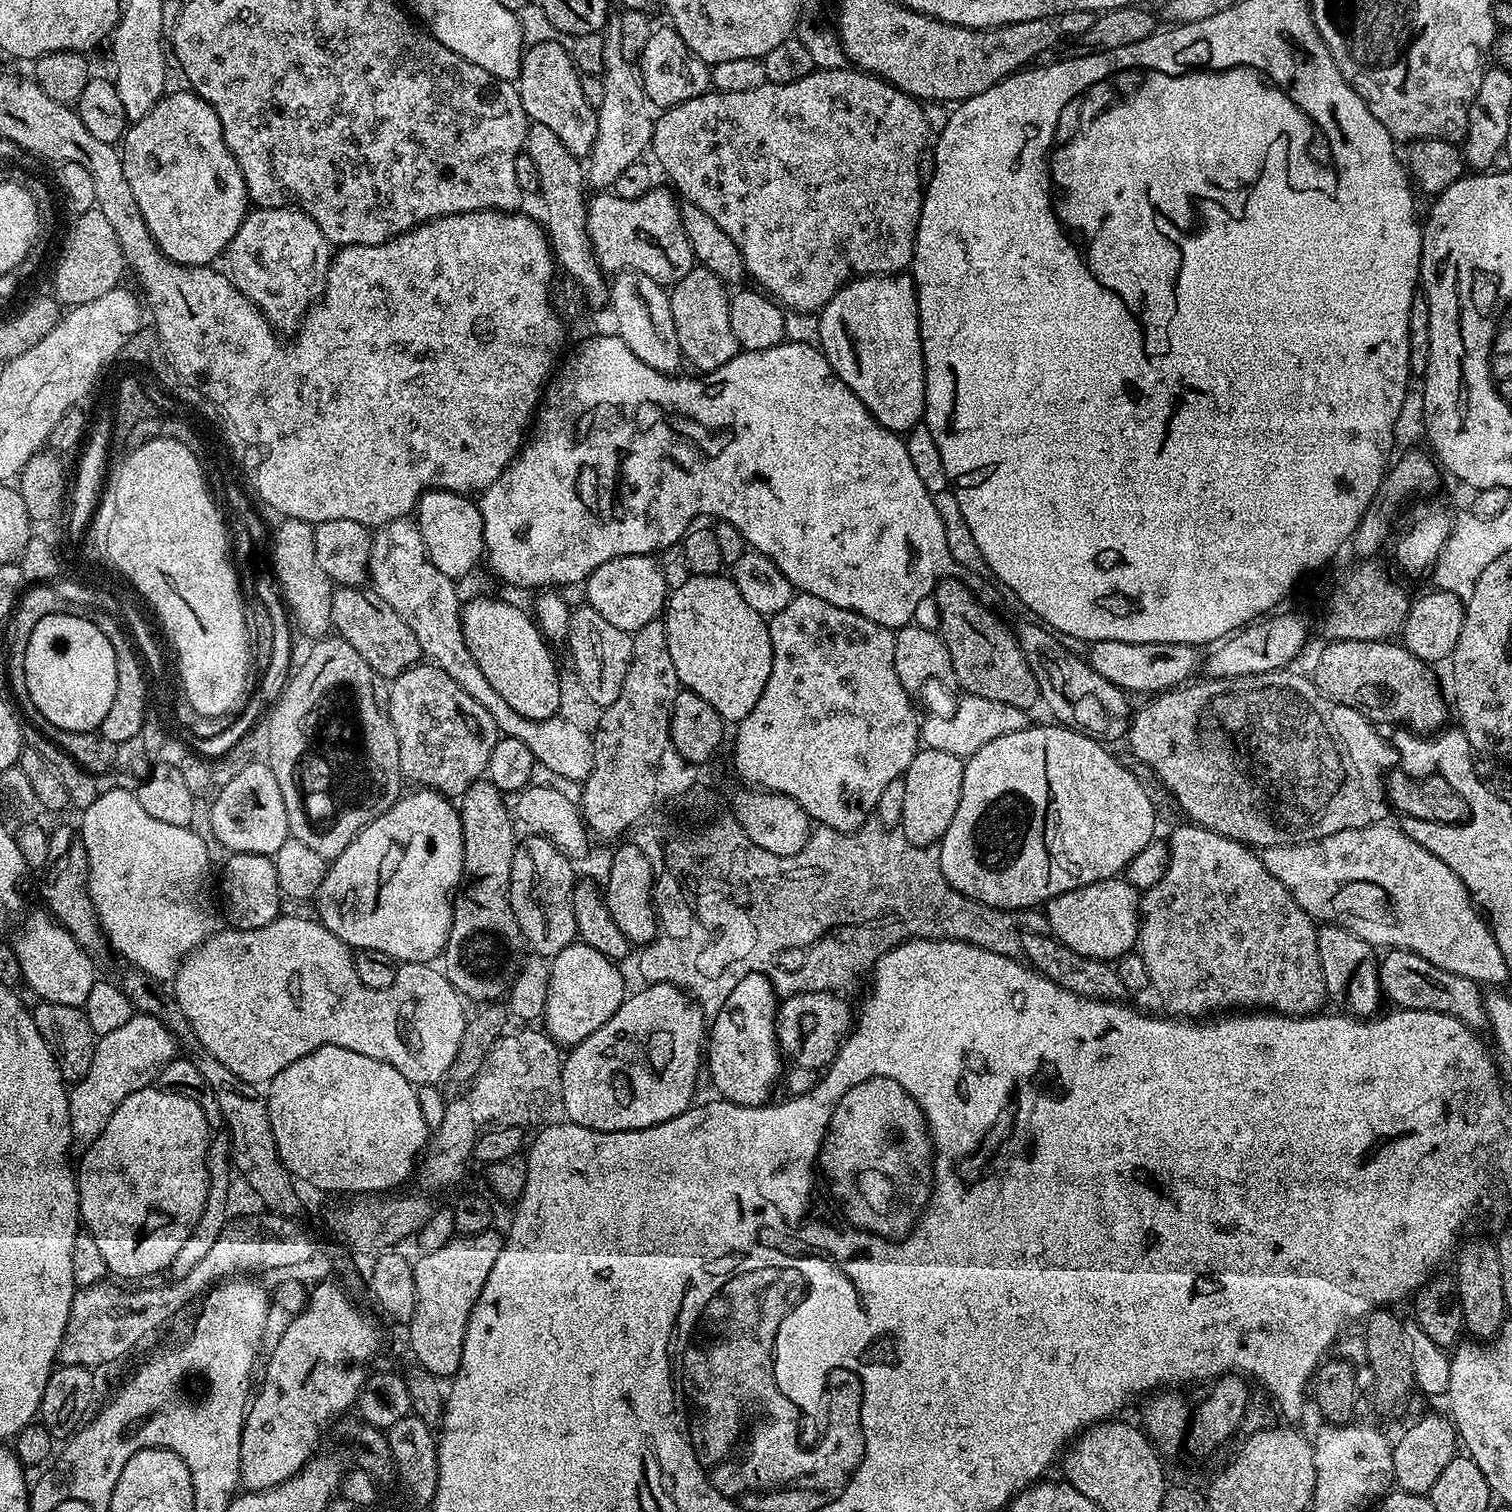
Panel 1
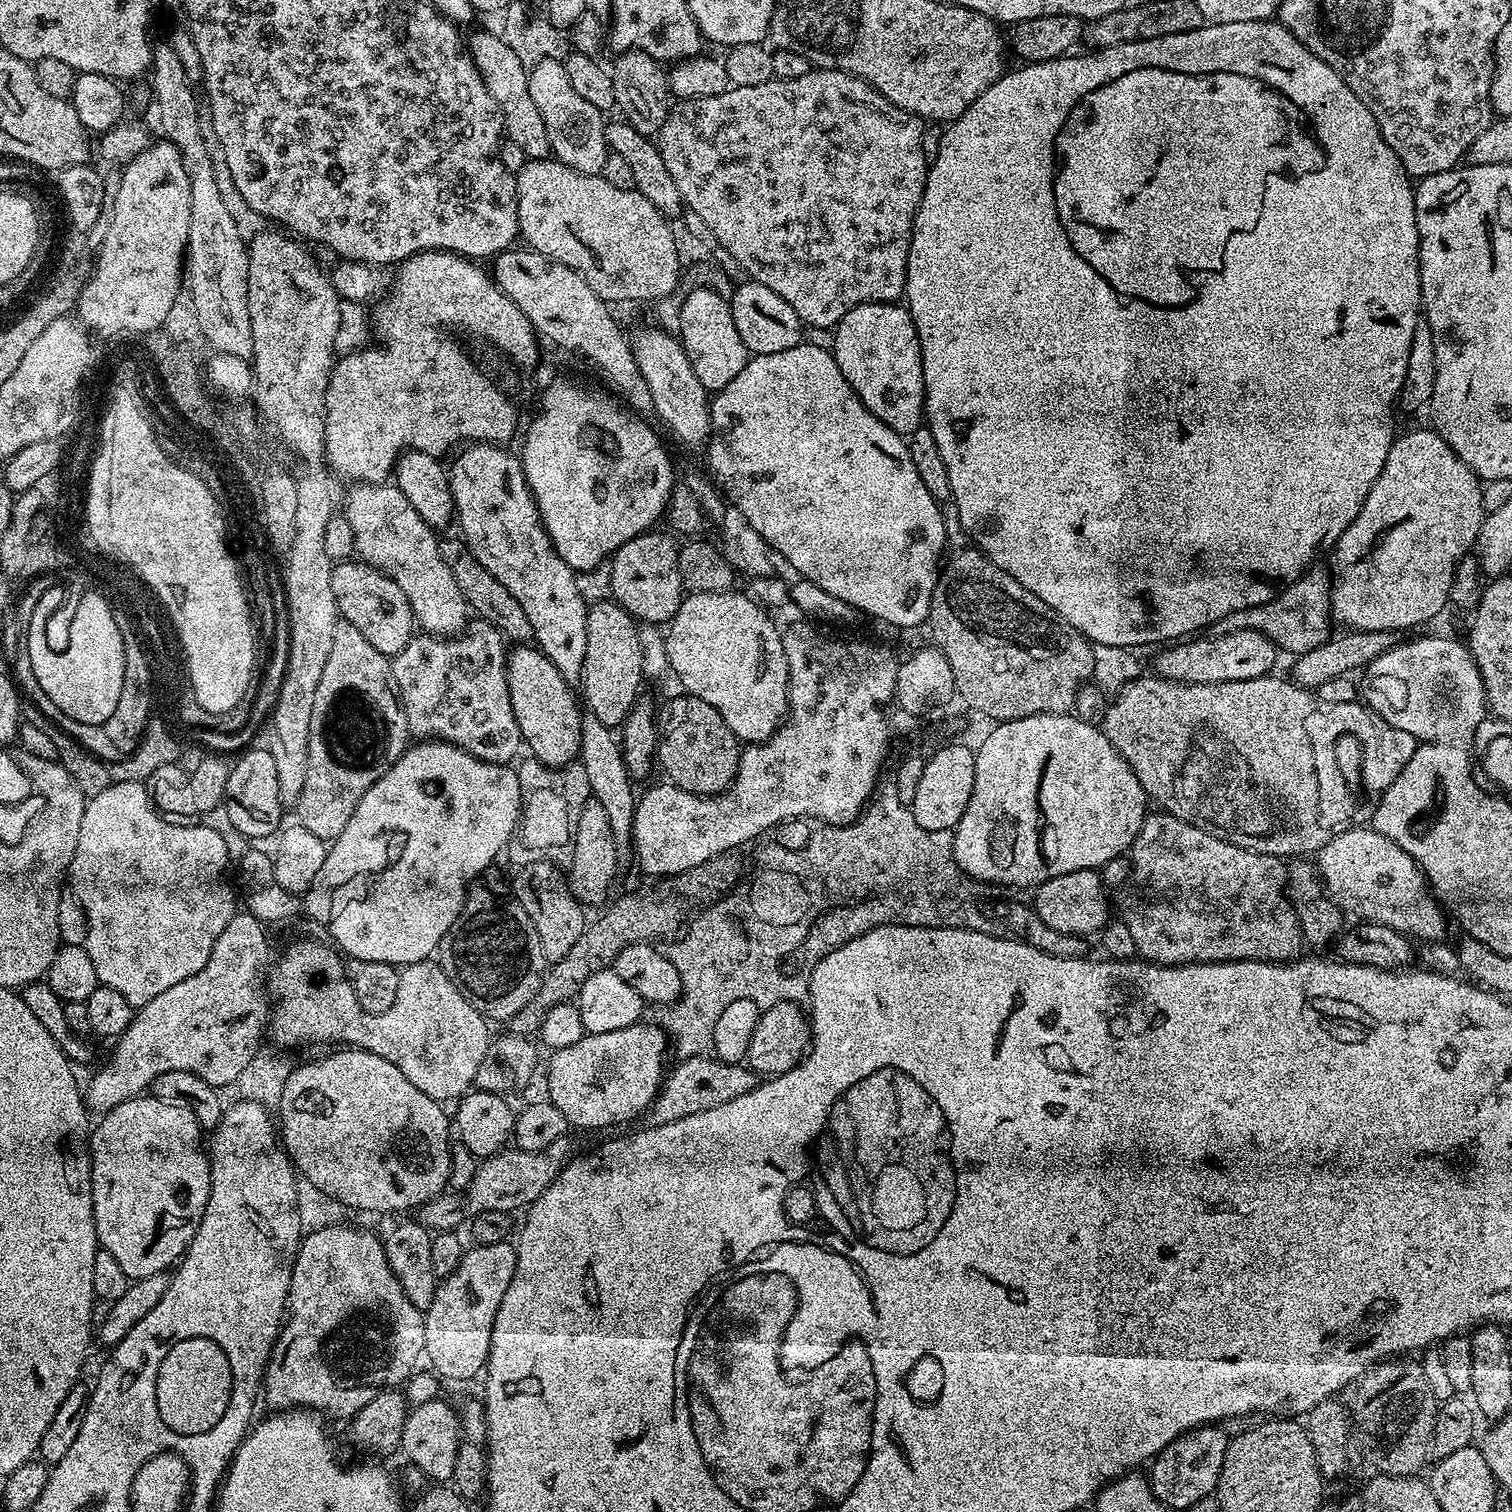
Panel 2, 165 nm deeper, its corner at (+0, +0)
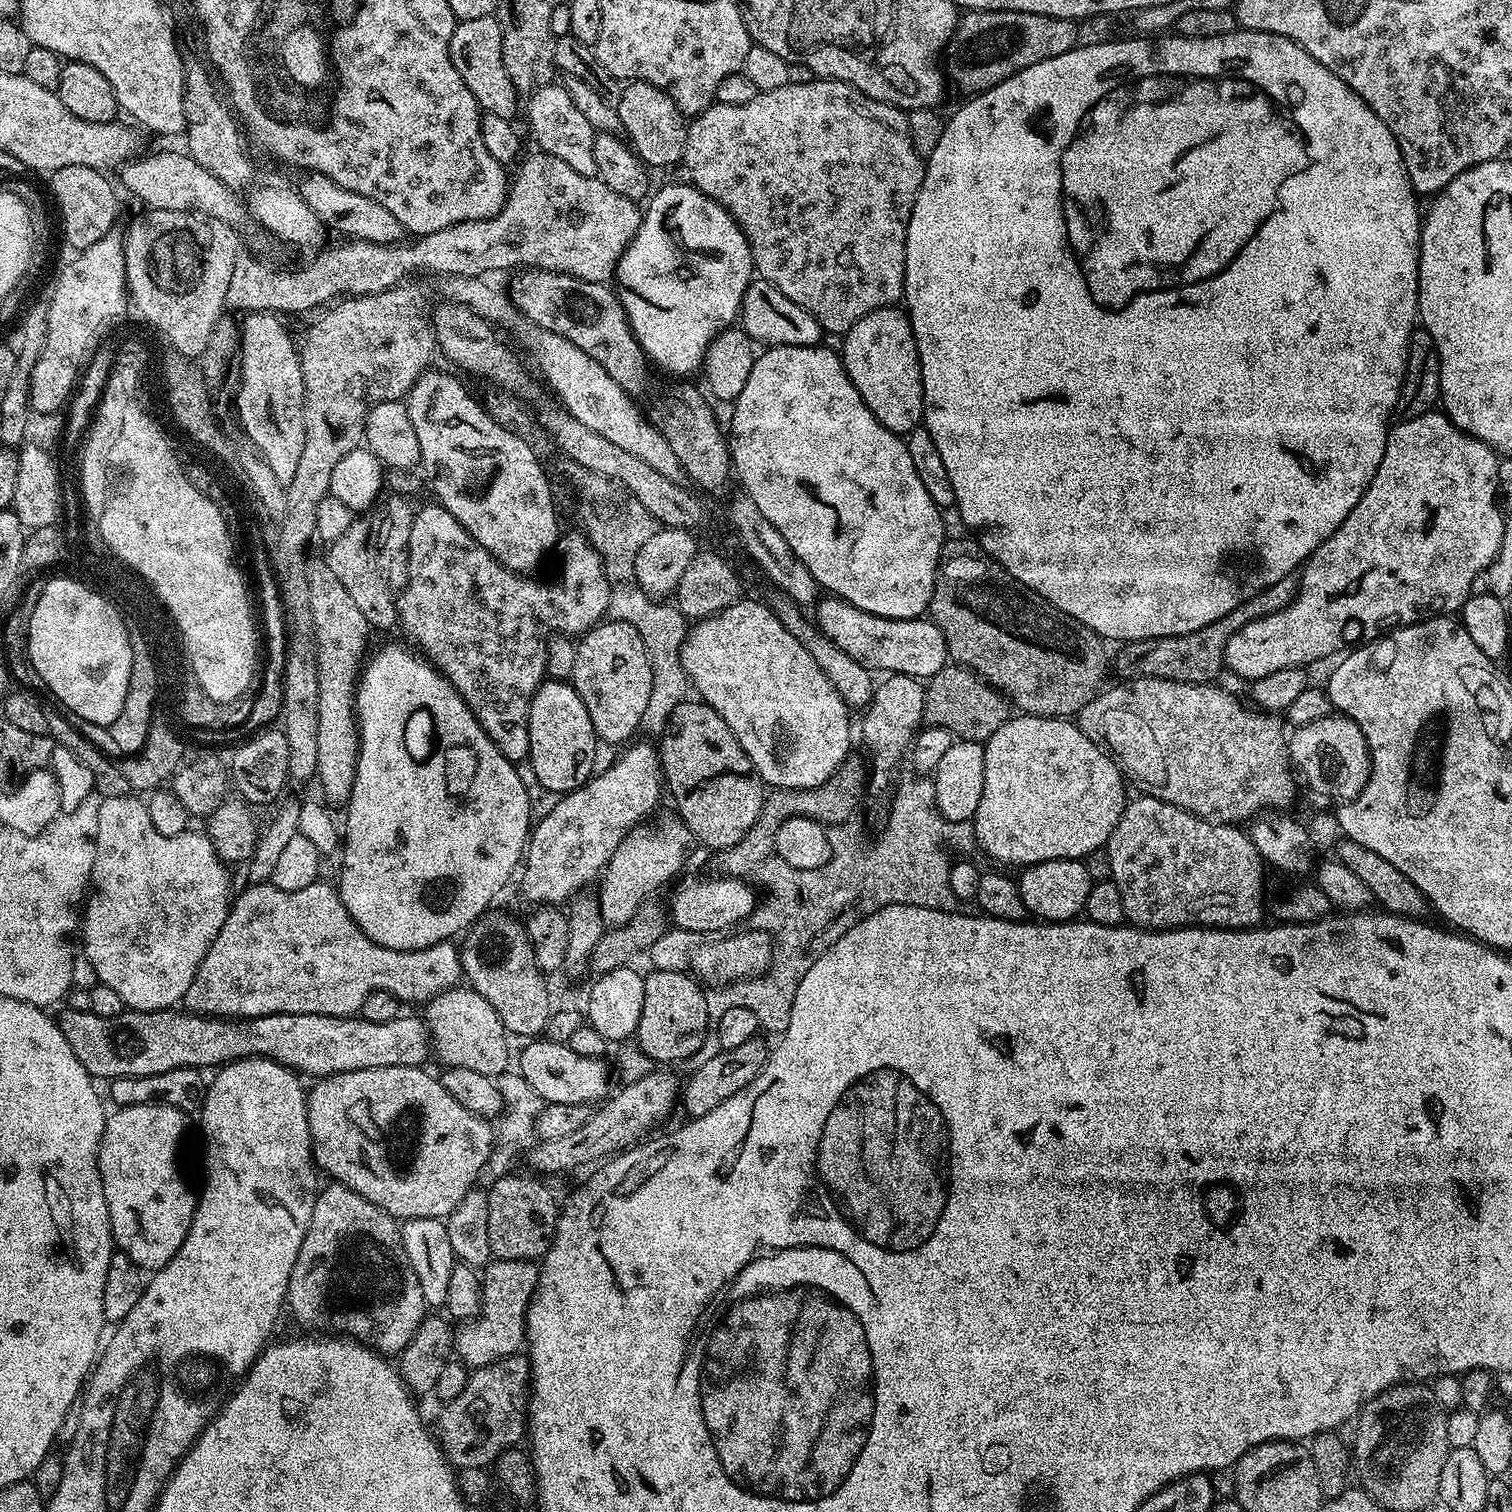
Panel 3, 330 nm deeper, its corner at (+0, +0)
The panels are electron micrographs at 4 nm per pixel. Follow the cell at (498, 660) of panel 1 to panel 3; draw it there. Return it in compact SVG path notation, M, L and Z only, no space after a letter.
M545 679L536 689L530 702L528 715L530 730L530 750L527 760L534 768L534 774L543 791L550 794L567 794L581 788L587 780L592 779L596 764L596 731L578 698L571 683L563 680Z

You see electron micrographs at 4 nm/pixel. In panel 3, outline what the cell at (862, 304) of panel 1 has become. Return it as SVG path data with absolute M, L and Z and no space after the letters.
M899 307L879 308L859 320L844 337L842 359L858 394L862 394L862 402L866 402L882 426L897 434L907 434L921 427L924 391L920 359L912 324Z

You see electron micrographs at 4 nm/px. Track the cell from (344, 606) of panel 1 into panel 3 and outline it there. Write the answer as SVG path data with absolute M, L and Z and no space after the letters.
M389 495L353 519L342 538L327 545L326 559L373 629L396 628L396 603L408 581L408 543L414 508L405 497Z

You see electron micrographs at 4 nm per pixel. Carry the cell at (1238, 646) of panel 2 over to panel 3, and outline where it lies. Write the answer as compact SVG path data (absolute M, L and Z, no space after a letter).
M1433 410L1422 414L1418 418L1400 420L1399 423L1389 431L1386 442L1386 454L1382 454L1382 462L1370 482L1370 486L1362 494L1358 506L1350 510L1346 522L1338 526L1338 530L1329 540L1322 542L1318 550L1303 565L1302 583L1295 599L1280 612L1275 612L1269 616L1262 616L1259 620L1250 622L1238 630L1226 642L1224 651L1223 667L1226 666L1236 676L1241 676L1245 682L1251 682L1258 678L1266 678L1266 674L1275 674L1278 670L1287 668L1304 668L1312 664L1315 660L1324 660L1327 656L1332 656L1335 652L1343 653L1353 646L1363 645L1371 642L1385 634L1403 628L1409 624L1419 624L1420 621L1433 616L1445 614L1456 614L1464 607L1469 596L1473 595L1477 587L1476 579L1483 577L1488 571L1488 567L1494 562L1498 550L1502 546L1502 534L1504 533L1505 513L1500 513L1501 505L1498 503L1498 485L1496 483L1496 466L1498 454L1486 442L1474 438L1469 432L1463 432L1456 424L1452 423L1443 411Z

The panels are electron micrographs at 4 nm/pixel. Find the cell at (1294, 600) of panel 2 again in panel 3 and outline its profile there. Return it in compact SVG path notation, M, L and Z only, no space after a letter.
M1295 575L1282 578L1282 582L1274 582L1274 586L1263 588L1254 598L1242 602L1226 618L1218 618L1218 622L1210 622L1210 626L1202 626L1202 630L1194 630L1190 634L1181 636L1163 636L1153 640L1133 640L1125 643L1124 648L1117 656L1114 656L1114 672L1125 681L1138 680L1141 676L1157 676L1163 680L1177 680L1187 684L1207 684L1208 668L1212 668L1218 662L1223 661L1226 642L1242 626L1259 620L1262 616L1269 616L1282 611L1296 597L1301 581Z

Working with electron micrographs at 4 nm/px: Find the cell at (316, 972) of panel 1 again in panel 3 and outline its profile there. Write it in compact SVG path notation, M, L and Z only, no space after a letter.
M471 987L449 988L441 996L429 1000L422 1012L428 1031L432 1033L432 1050L435 1059L441 1060L444 1068L466 1066L466 1070L478 1070L478 1074L497 1078L509 1069L509 1035L504 1023L498 1018L494 1006L473 992Z

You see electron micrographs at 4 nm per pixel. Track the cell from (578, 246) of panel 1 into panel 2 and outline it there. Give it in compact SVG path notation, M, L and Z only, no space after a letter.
M476 32L466 40L468 52L472 55L474 66L482 74L486 88L494 94L494 102L498 102L500 113L504 119L506 139L515 144L528 155L529 160L546 160L552 156L550 134L546 134L546 122L542 122L542 114L534 106L534 98L530 98L529 69L524 68L521 59L507 45L504 37L495 32Z

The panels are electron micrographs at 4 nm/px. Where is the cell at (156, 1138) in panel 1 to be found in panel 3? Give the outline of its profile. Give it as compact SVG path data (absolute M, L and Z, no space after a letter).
M139 1104L116 1108L105 1119L104 1133L100 1139L100 1177L102 1190L106 1194L106 1210L110 1214L112 1242L119 1251L130 1257L141 1270L164 1268L178 1254L198 1199L197 1189L188 1185L188 1180L176 1169L176 1155L184 1140L184 1120L182 1109L165 1104Z

